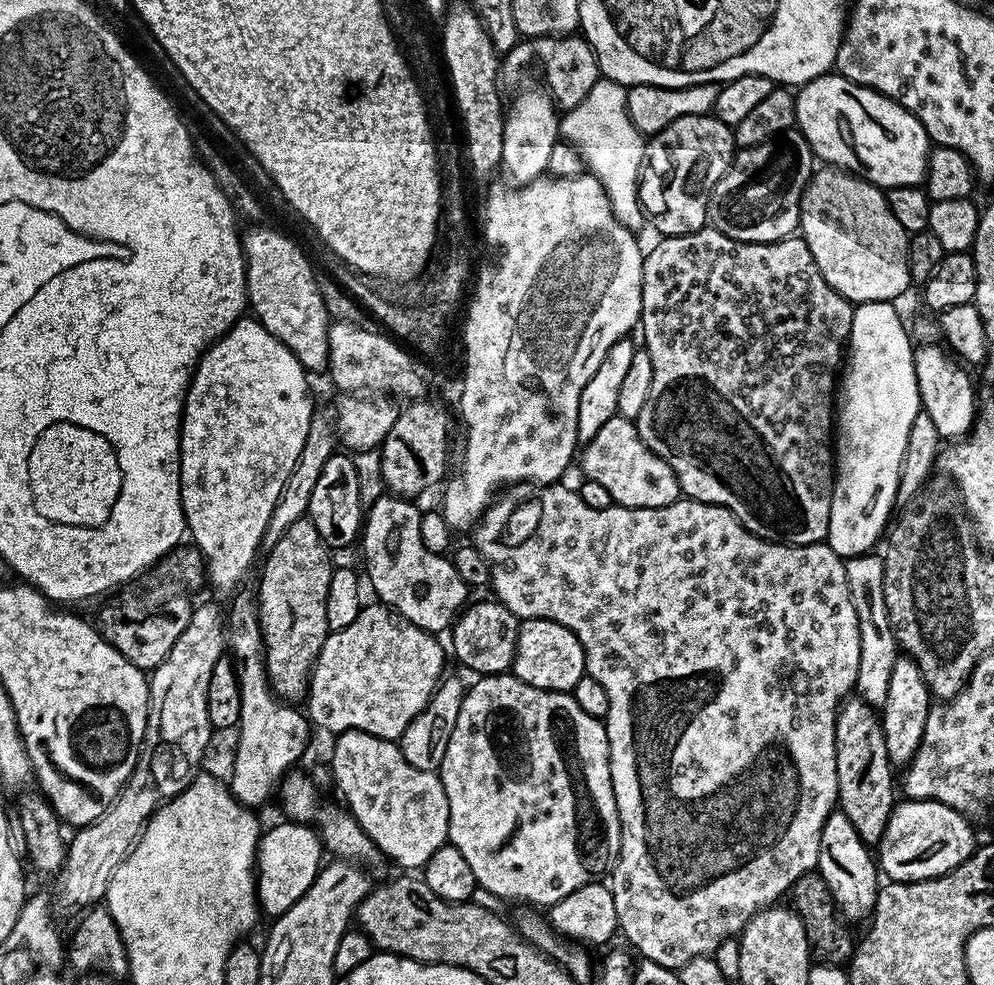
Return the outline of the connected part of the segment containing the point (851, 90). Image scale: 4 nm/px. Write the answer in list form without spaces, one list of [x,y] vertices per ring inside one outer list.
[[[825,74],[814,78],[795,93],[795,127],[806,138],[812,148],[812,155],[825,165],[842,168],[846,172],[868,180],[881,190],[894,186],[920,186],[928,173],[928,154],[930,141],[922,122],[914,118],[890,97],[883,96],[872,88],[863,88],[839,74]]]

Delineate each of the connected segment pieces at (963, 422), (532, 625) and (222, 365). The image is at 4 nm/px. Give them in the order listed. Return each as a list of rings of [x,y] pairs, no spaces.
[[[920,346],[912,353],[921,409],[930,414],[934,426],[938,426],[941,438],[967,436],[972,430],[978,411],[978,395],[972,389],[971,378],[963,372],[965,369],[955,359],[952,360],[947,360],[936,346]]]
[[[526,620],[521,623],[511,675],[530,686],[545,688],[551,692],[571,693],[578,678],[586,675],[584,647],[566,626],[553,620]]]
[[[255,318],[237,320],[236,325],[226,335],[209,343],[204,349],[204,355],[197,362],[196,369],[192,371],[188,393],[184,396],[184,413],[180,415],[180,497],[184,507],[186,532],[190,540],[192,536],[191,543],[194,547],[204,556],[207,579],[211,583],[213,580],[224,592],[238,591],[247,582],[252,567],[254,567],[253,572],[257,567],[270,514],[274,514],[274,506],[282,494],[282,486],[286,486],[286,478],[290,478],[298,462],[298,454],[302,454],[302,446],[306,442],[306,430],[310,430],[314,411],[312,400],[308,397],[308,379],[310,379],[309,373],[298,362],[298,358],[294,358],[291,350],[282,342],[278,342],[278,338],[274,338],[274,334],[270,334],[270,330],[266,330]]]

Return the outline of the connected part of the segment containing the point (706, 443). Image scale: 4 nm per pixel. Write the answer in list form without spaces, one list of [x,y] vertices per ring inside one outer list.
[[[705,226],[685,236],[666,236],[657,241],[652,249],[647,249],[640,283],[642,310],[638,328],[644,331],[642,348],[650,354],[650,366],[654,368],[650,394],[646,394],[646,402],[634,421],[642,442],[671,466],[680,491],[687,499],[717,504],[730,510],[742,527],[755,536],[778,544],[827,541],[834,491],[834,393],[852,329],[852,301],[838,294],[838,290],[831,288],[826,278],[822,278],[806,242],[796,234],[769,244],[747,244]]]

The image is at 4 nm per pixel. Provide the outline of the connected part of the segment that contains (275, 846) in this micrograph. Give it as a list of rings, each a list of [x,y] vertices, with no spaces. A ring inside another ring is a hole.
[[[283,822],[276,824],[272,829],[265,831],[260,838],[260,847],[256,853],[256,894],[263,915],[275,918],[290,910],[320,873],[322,859],[322,841],[315,827]]]

